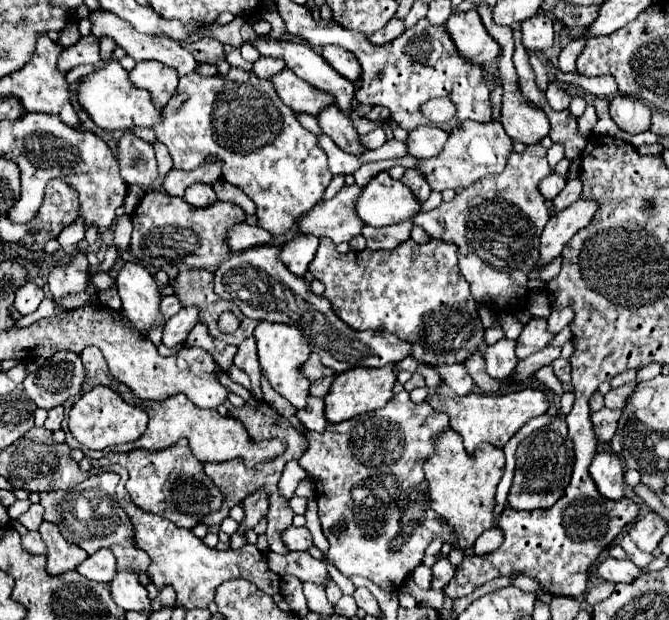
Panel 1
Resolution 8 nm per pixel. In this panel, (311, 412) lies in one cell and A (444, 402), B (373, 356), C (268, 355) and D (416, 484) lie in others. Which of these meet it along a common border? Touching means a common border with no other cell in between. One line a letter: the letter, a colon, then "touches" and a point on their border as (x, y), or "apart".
A: apart
B: apart
C: touches (305, 403)
D: touches (321, 431)

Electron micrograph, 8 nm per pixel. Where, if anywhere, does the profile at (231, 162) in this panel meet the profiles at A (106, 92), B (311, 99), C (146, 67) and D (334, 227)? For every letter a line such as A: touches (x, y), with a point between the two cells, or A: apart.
A: touches (159, 121)
B: touches (280, 98)
C: touches (173, 93)
D: touches (310, 210)

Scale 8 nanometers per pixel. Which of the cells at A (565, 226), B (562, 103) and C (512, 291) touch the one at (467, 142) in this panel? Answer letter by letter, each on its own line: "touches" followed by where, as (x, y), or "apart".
A: apart
B: apart
C: touches (491, 173)

